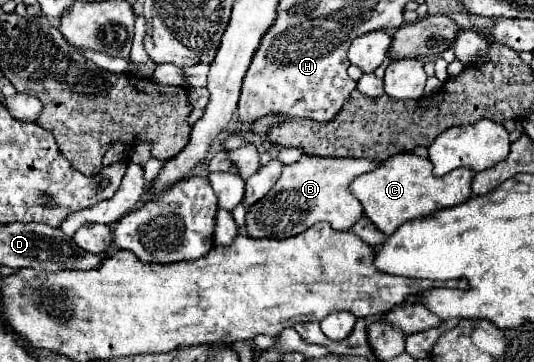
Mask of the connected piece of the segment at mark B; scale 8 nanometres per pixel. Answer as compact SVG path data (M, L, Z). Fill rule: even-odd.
M304 154L296 164L284 166L270 192L246 212L246 234L250 238L290 238L316 222L328 222L334 230L348 230L360 216L362 206L350 194L350 182L374 170L378 164L366 158L314 158Z

